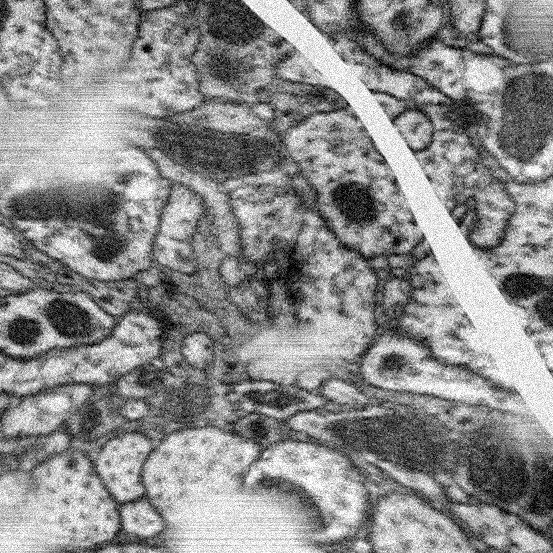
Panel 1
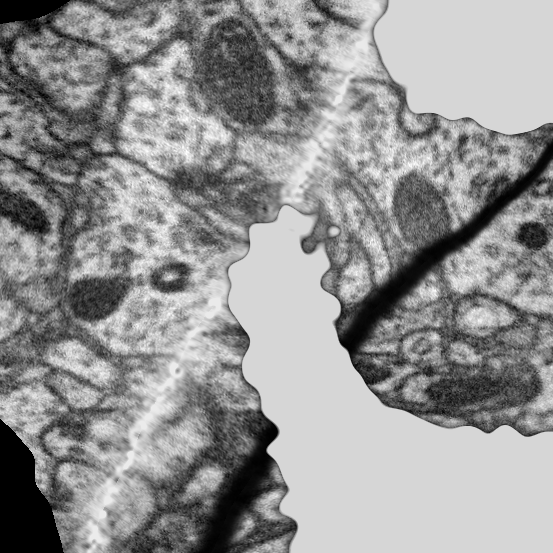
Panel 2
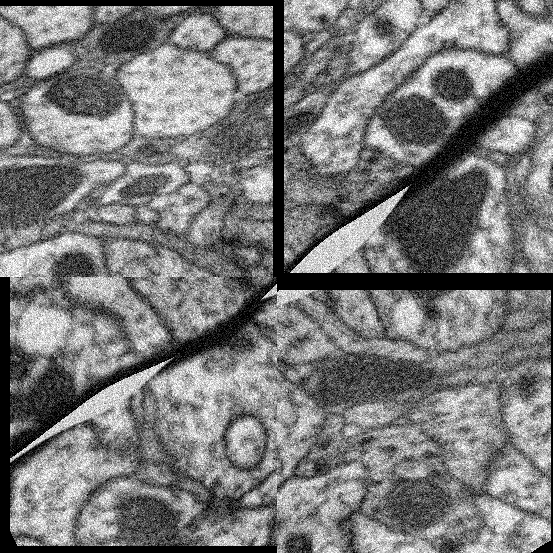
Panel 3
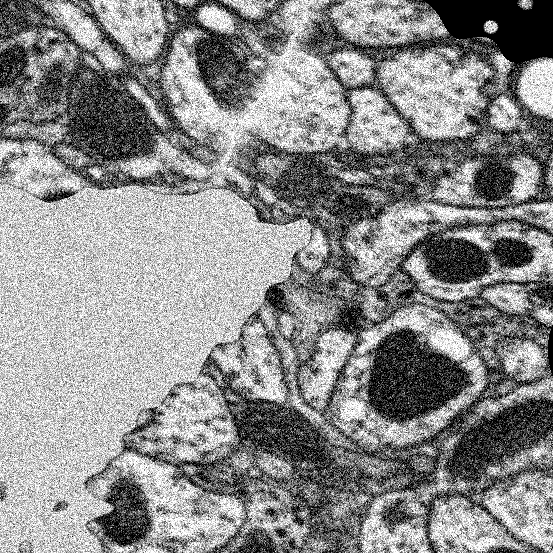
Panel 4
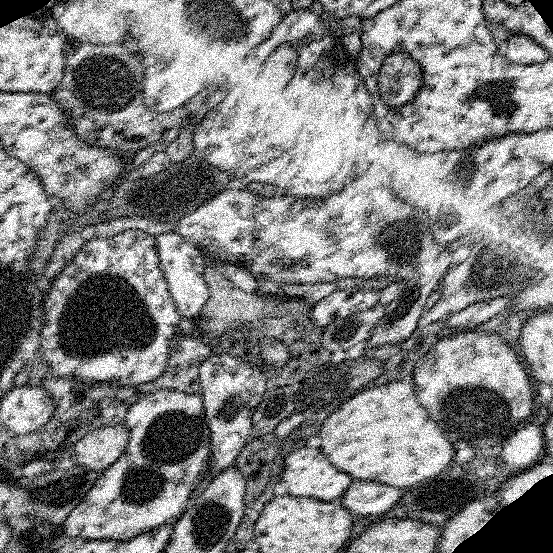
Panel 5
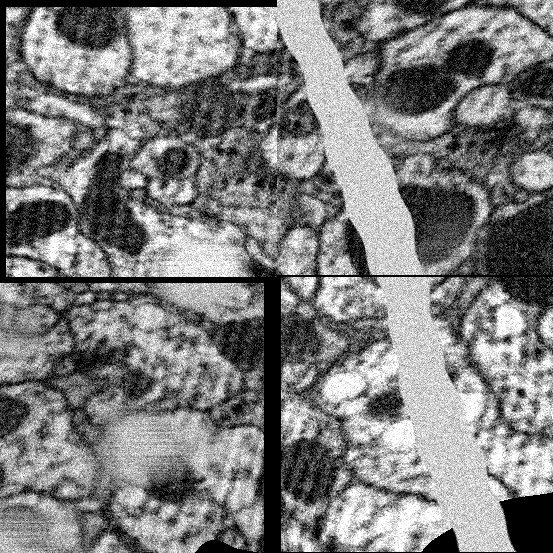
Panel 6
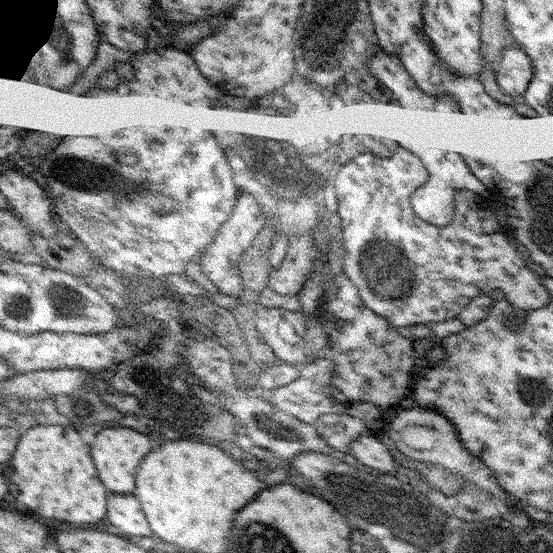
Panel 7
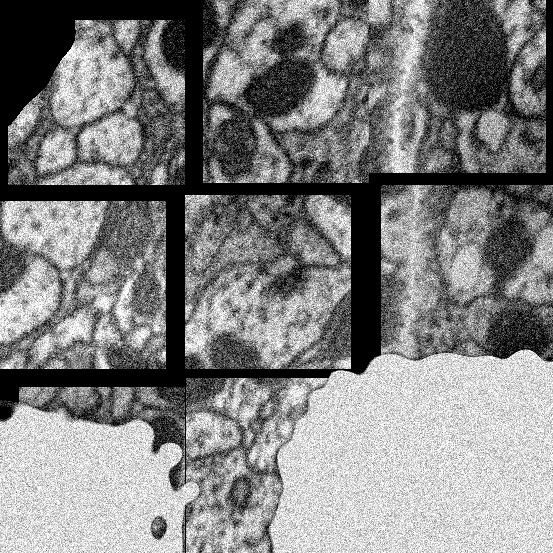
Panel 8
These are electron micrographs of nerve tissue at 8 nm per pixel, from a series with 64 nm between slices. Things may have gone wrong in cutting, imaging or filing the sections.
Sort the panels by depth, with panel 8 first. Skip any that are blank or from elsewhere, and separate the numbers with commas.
8, 6, 5, 4, 3, 1, 7, 2

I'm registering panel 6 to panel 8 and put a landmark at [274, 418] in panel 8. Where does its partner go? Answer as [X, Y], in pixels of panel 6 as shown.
[123, 310]

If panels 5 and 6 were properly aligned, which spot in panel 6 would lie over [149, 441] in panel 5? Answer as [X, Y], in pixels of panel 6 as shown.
[444, 95]

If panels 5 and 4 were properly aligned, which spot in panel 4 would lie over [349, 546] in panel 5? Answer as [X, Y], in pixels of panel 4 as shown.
[405, 42]

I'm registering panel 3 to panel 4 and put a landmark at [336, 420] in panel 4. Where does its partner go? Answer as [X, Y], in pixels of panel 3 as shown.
[403, 336]

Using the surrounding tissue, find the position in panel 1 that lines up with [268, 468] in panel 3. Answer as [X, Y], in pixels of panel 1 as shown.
[403, 103]

